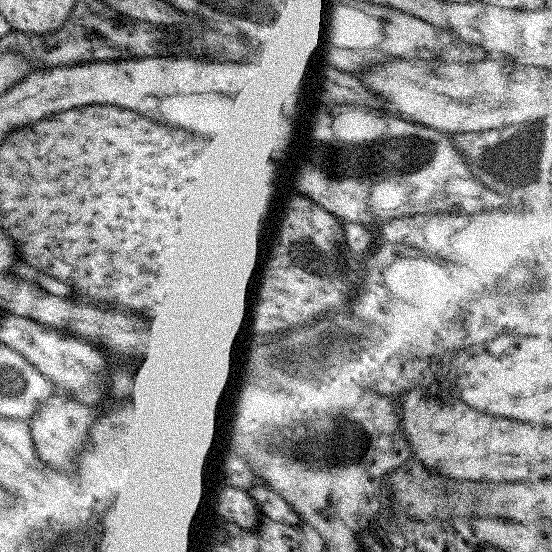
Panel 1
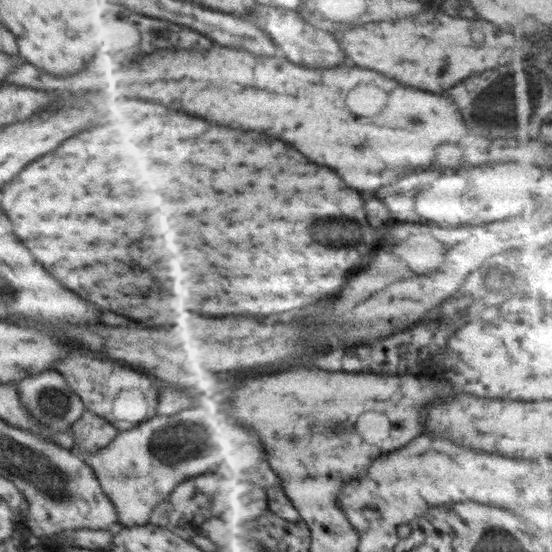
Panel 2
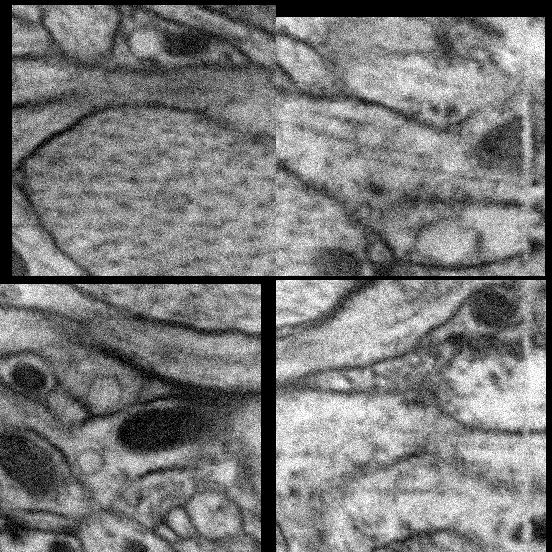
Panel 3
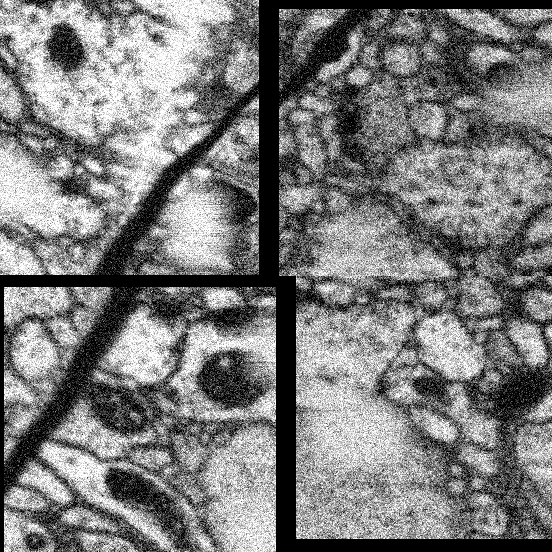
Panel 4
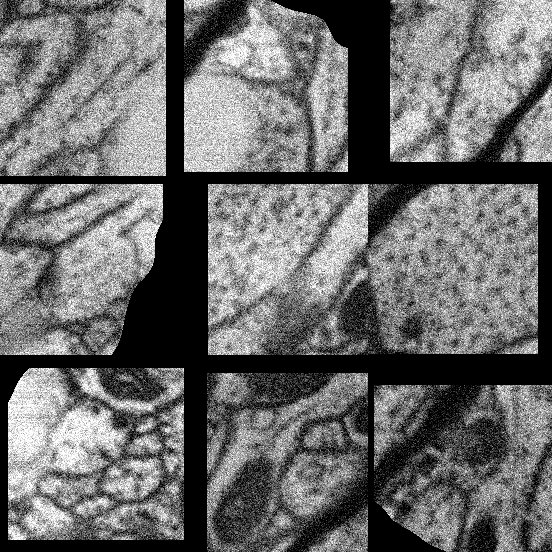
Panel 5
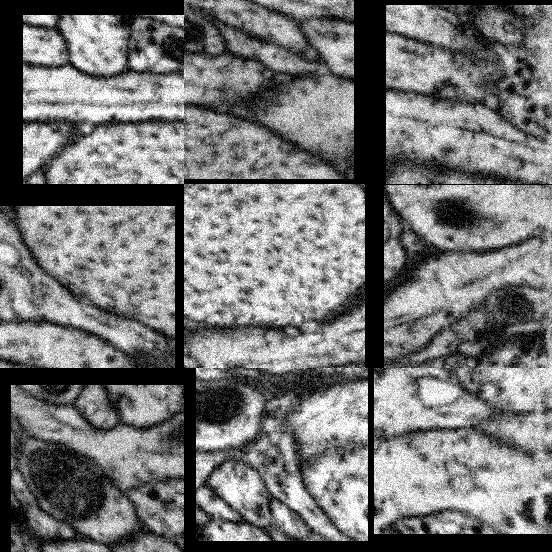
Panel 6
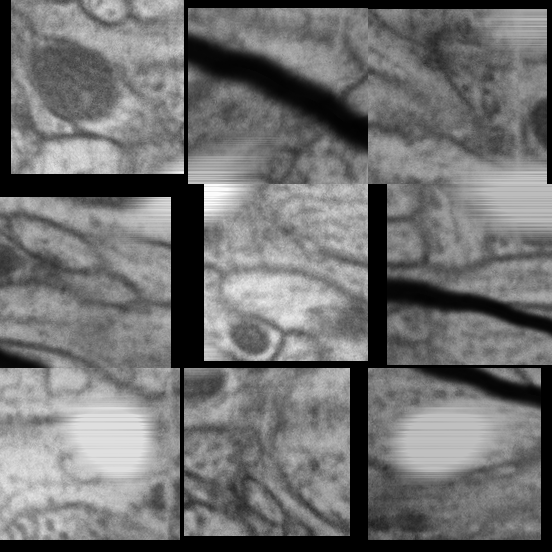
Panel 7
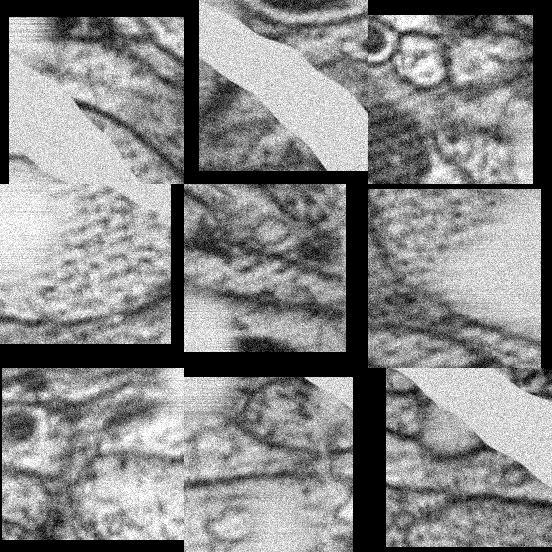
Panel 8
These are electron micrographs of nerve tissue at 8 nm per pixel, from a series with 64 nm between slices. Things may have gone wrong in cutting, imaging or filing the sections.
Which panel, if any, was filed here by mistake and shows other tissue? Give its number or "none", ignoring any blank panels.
4

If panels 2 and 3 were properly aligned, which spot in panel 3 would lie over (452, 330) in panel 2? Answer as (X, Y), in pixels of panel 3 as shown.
(443, 357)

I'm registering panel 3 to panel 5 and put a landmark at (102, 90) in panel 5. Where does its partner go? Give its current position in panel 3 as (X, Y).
(412, 150)

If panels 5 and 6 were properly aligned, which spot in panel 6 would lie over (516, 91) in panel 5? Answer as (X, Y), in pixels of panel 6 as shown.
(381, 384)

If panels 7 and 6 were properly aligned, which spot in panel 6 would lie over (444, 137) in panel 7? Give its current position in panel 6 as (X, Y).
(478, 104)

